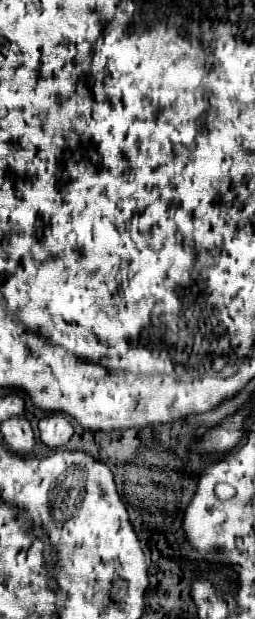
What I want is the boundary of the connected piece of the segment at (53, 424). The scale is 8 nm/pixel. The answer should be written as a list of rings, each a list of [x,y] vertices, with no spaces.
[[[50,414],[50,416],[44,416],[38,424],[38,430],[40,430],[40,440],[50,446],[50,448],[60,448],[60,446],[66,446],[68,440],[72,438],[74,434],[74,428],[72,428],[72,422],[68,416],[64,414]]]

